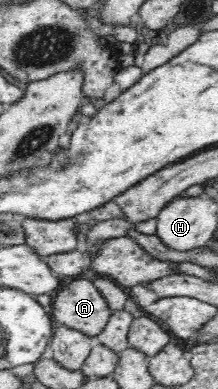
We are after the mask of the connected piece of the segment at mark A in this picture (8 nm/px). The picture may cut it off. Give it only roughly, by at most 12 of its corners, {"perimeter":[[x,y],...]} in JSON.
{"perimeter":[[72,280],[52,317],[93,339],[112,309],[96,285]]}

